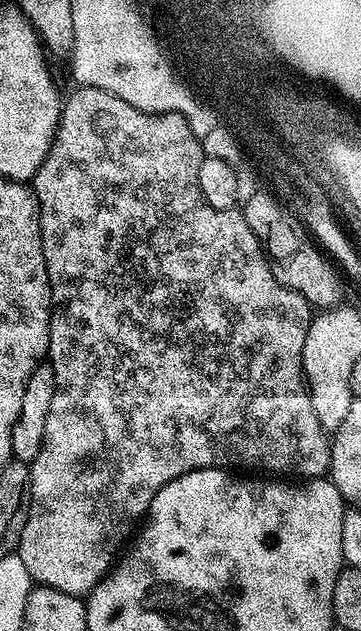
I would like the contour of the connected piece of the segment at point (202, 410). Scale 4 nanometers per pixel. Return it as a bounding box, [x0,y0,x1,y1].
[17,86,331,598]

